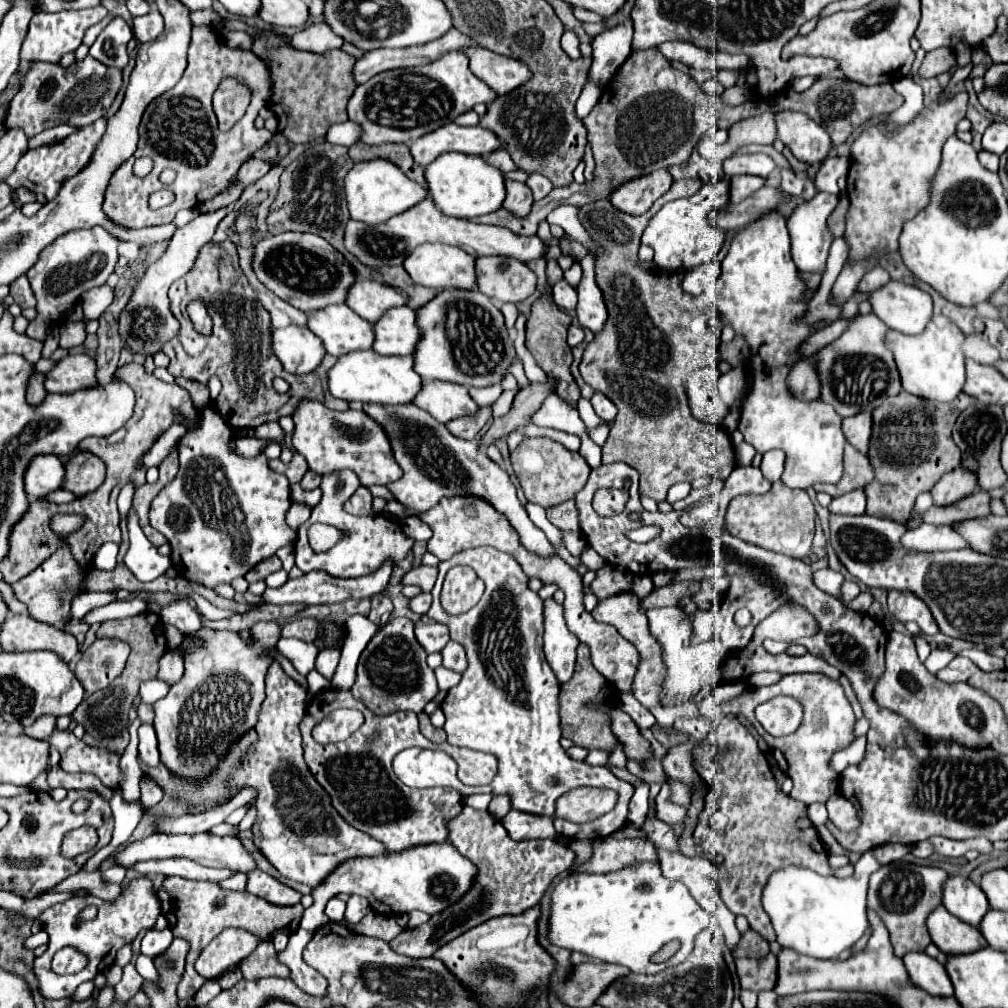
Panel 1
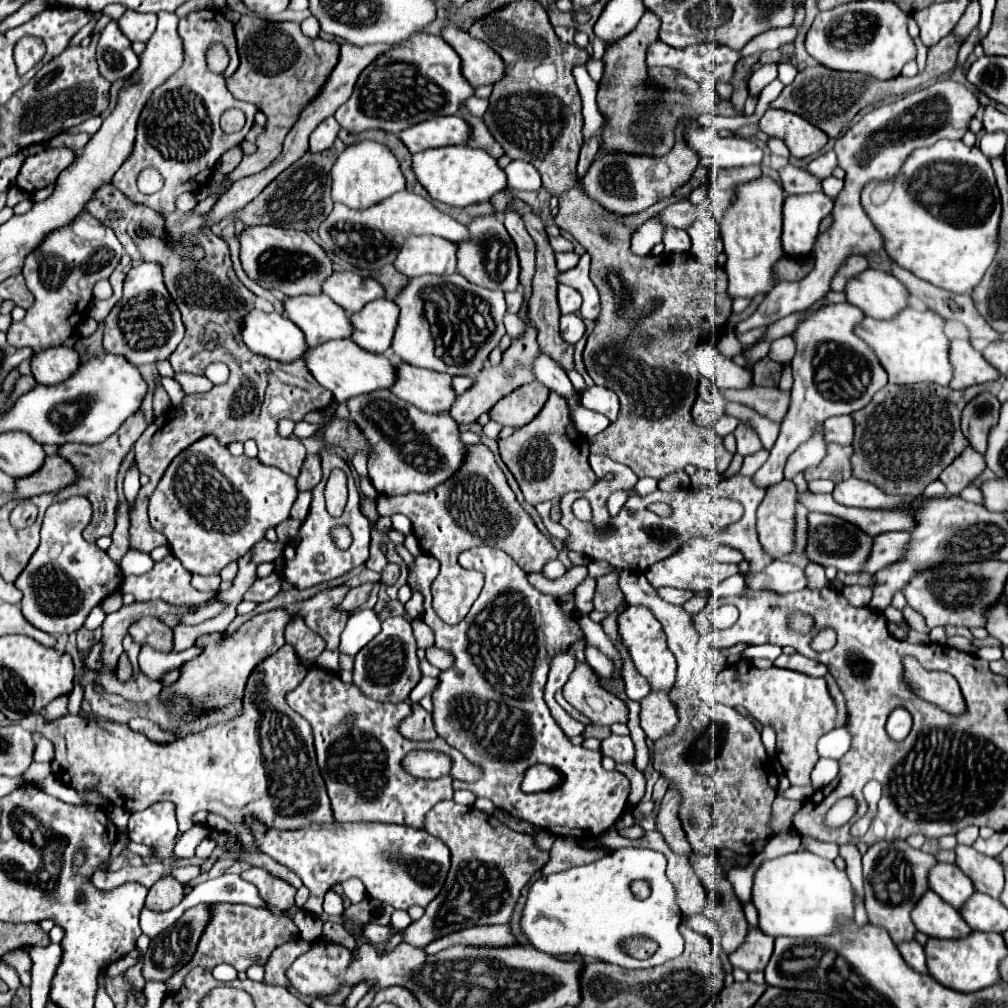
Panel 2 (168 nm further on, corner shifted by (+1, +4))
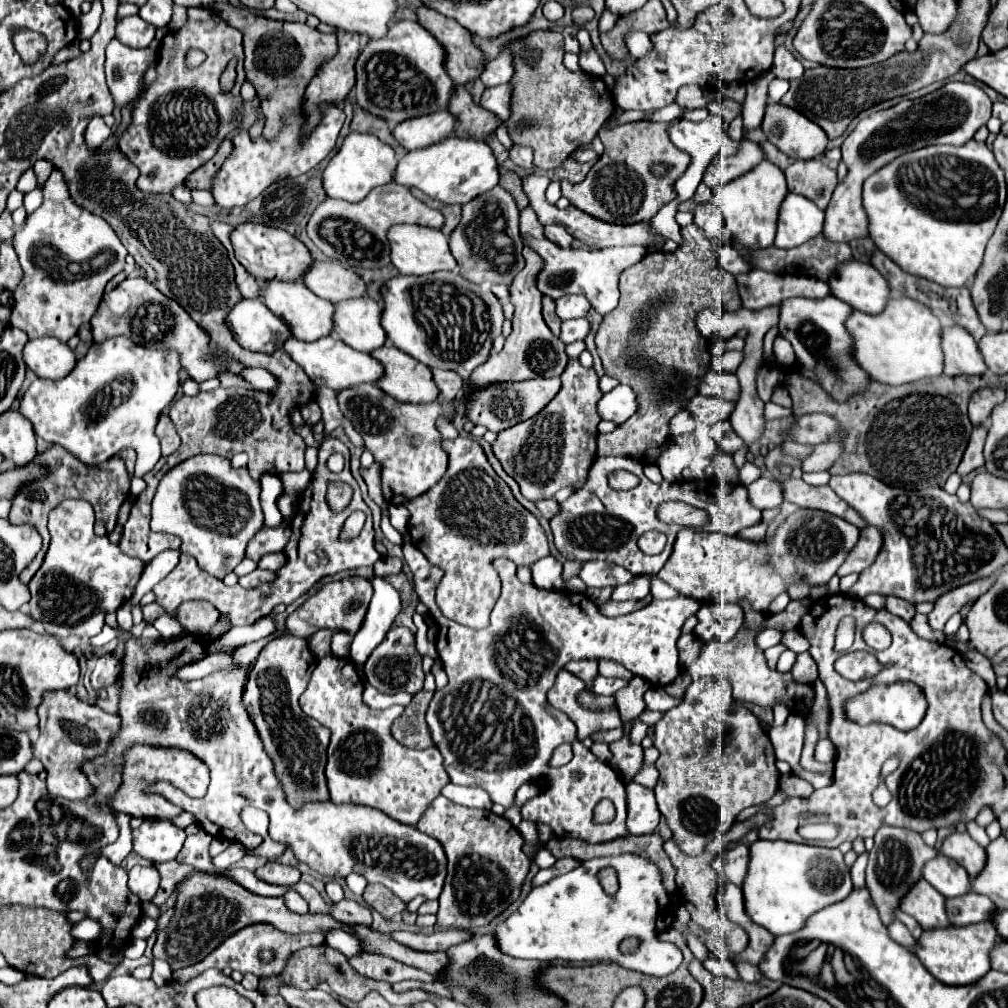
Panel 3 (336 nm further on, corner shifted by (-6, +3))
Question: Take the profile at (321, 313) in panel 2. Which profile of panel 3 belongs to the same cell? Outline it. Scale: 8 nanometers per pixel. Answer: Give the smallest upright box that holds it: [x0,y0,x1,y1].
[262,281,334,341]

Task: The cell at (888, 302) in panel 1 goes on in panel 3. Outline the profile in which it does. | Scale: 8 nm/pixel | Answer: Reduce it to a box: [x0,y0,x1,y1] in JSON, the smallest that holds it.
[830,261,890,315]

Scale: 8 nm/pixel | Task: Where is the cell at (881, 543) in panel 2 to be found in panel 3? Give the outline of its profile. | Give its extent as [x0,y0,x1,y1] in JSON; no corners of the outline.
[838,527,884,577]

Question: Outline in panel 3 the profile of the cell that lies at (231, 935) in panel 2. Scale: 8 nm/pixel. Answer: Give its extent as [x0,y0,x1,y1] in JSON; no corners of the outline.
[174,923,324,983]

